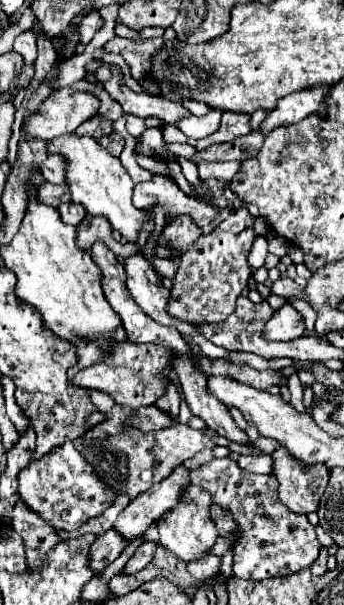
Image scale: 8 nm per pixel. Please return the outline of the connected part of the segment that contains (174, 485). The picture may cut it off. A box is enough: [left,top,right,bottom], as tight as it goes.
[113,466,187,542]

